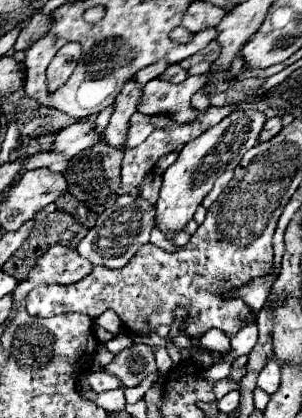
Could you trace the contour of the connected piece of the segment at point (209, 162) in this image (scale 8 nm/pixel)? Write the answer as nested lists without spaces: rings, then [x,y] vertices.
[[[257,109],[235,111],[225,117],[215,127],[209,127],[197,139],[189,141],[177,161],[163,173],[163,185],[155,203],[155,227],[165,235],[175,235],[185,229],[185,225],[193,219],[195,209],[201,205],[205,195],[213,189],[217,175],[225,169],[235,169],[241,157],[259,141],[259,133],[265,125],[265,115]]]

